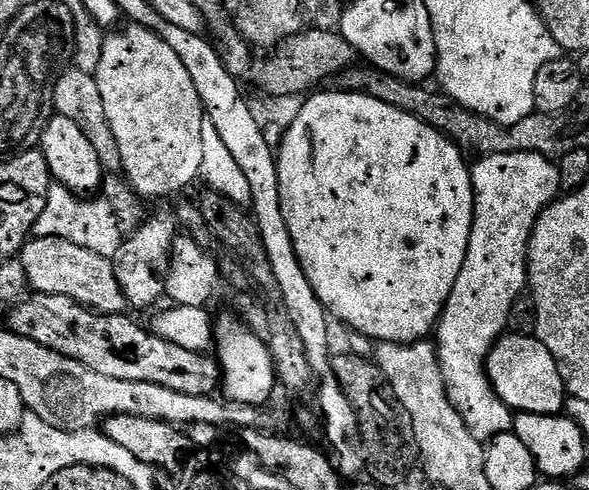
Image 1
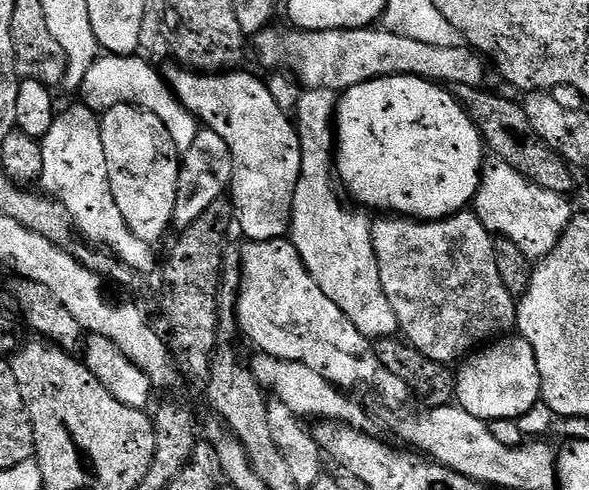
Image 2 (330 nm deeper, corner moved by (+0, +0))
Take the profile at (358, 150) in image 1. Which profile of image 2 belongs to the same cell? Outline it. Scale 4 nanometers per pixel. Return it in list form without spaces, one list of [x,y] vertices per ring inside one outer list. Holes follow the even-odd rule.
[[[383,76],[370,82],[362,82],[358,86],[347,89],[339,97],[336,105],[336,155],[334,157],[338,169],[339,181],[343,187],[362,204],[365,209],[377,208],[380,214],[407,216],[414,220],[444,220],[448,216],[465,211],[475,201],[476,191],[480,188],[480,174],[486,163],[486,145],[480,131],[466,114],[466,110],[456,101],[455,95],[447,87],[420,76]]]

